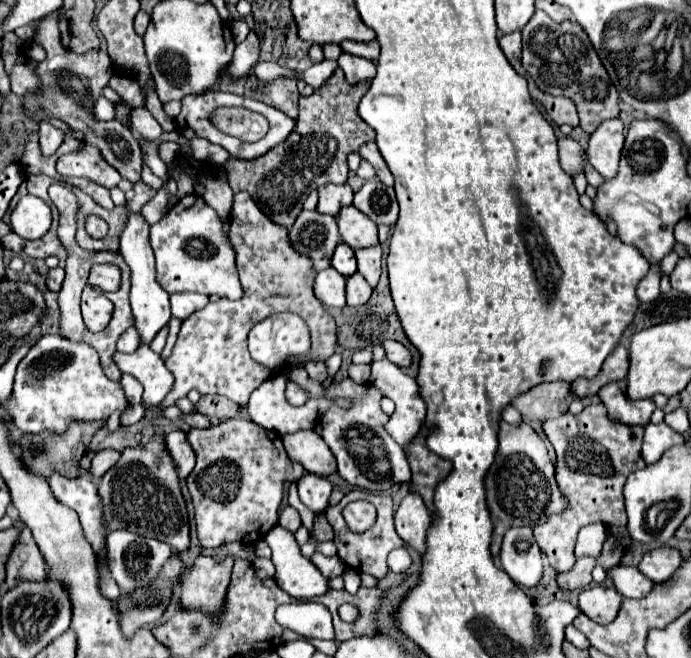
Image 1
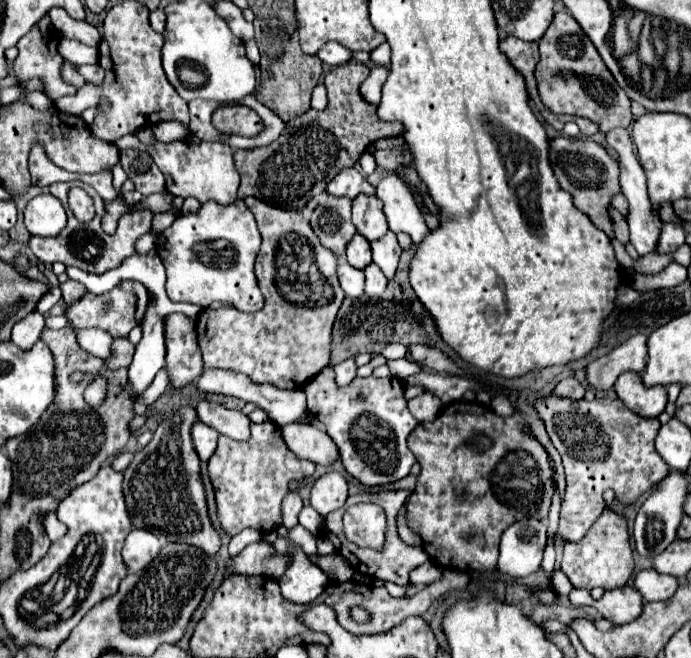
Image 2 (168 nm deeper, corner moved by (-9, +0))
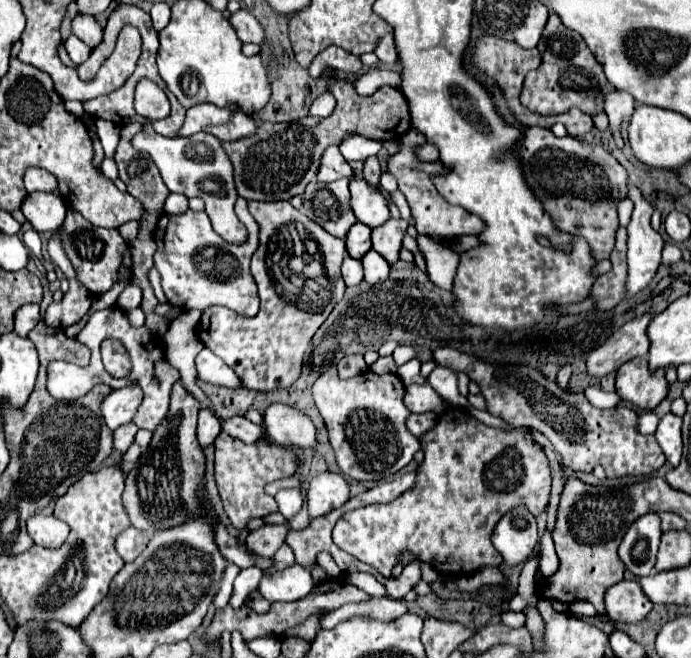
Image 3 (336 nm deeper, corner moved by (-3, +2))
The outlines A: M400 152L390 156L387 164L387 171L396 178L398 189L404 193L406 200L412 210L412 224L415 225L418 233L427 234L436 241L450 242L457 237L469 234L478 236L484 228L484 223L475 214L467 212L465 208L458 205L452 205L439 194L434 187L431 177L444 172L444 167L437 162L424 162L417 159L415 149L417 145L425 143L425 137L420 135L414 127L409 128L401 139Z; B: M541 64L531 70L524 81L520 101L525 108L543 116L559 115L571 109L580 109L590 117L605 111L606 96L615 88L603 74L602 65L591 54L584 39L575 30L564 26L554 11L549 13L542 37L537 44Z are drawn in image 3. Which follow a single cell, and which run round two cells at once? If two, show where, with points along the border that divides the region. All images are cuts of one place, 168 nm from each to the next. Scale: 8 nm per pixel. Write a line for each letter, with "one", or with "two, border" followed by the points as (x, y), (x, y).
A: one
B: one

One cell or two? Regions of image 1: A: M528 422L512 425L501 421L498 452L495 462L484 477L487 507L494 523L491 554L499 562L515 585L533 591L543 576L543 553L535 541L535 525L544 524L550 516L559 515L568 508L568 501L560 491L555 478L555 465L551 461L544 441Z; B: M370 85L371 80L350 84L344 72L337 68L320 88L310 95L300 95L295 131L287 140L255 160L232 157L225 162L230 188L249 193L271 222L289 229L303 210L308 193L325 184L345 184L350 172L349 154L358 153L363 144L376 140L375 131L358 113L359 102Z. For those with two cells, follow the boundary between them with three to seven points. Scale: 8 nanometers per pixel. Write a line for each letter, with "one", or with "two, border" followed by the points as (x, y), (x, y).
A: two, border (532, 529), (525, 524), (511, 527), (502, 538), (499, 549), (500, 556)
B: one

